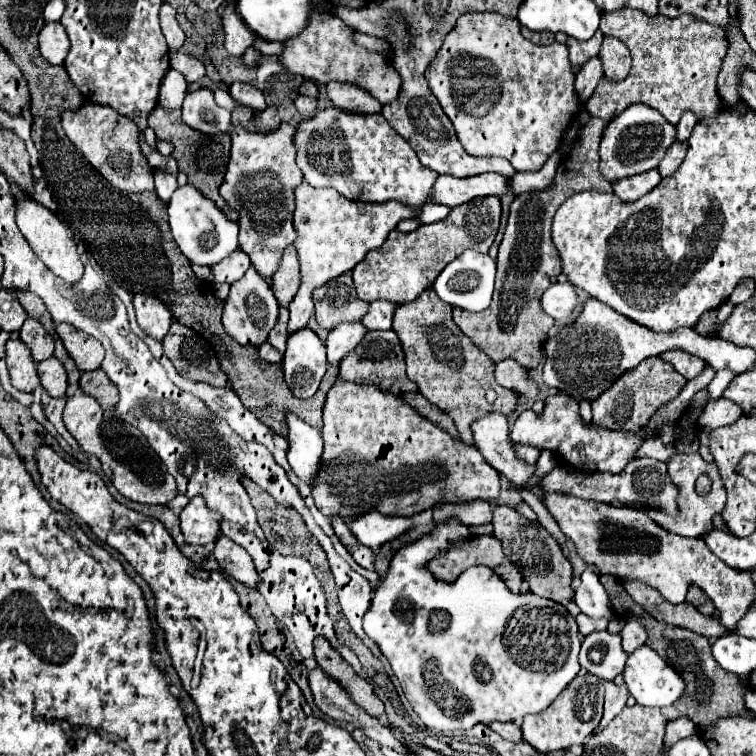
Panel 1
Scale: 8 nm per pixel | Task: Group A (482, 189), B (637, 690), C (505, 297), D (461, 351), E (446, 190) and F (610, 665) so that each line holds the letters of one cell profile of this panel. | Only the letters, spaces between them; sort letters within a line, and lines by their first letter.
A E
B
C
D
F

